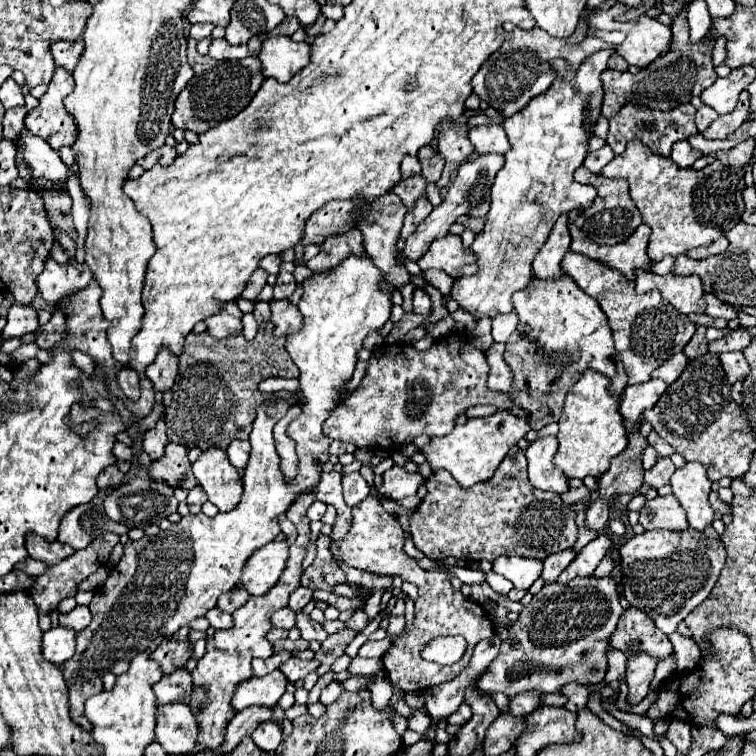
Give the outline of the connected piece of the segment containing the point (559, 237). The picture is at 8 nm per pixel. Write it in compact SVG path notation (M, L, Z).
M568 216L558 218L556 226L552 228L552 234L548 236L548 242L540 248L536 254L532 268L534 276L540 280L556 280L564 276L564 270L560 266L564 254L570 248L570 232L568 232Z

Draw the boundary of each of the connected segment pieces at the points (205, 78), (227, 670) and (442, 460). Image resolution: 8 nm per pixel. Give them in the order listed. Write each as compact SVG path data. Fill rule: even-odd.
M188 38L188 64L192 66L194 76L176 98L172 126L180 130L192 130L196 134L202 134L220 124L224 118L232 118L244 110L264 80L258 58L248 56L242 60L220 62L210 56L200 56L196 50L196 40L192 38Z
M302 492L298 494L298 498L290 504L286 518L294 522L294 526L298 528L298 538L294 542L294 546L290 546L290 558L286 562L286 568L280 576L280 582L276 582L276 586L272 590L268 590L268 594L258 596L250 596L248 602L244 606L240 606L234 612L234 626L222 632L216 632L208 644L206 644L206 654L198 660L196 668L192 670L192 684L204 684L210 692L208 692L208 700L204 704L204 710L200 710L200 714L196 714L198 720L198 746L196 750L192 750L192 754L200 752L202 748L216 748L220 746L220 742L224 740L224 726L234 718L234 710L232 710L232 696L236 692L236 688L248 678L252 676L252 658L270 658L274 654L272 644L266 640L266 632L272 628L272 614L278 612L280 608L288 606L288 596L300 586L300 576L304 574L302 568L302 560L306 556L306 546L312 538L310 532L310 518L306 516L306 510L310 508L310 504L316 500L314 492Z
M496 412L486 418L470 418L466 424L458 424L452 430L452 434L442 438L432 438L422 448L422 452L432 470L448 470L460 486L470 488L478 482L492 478L502 458L508 454L512 446L516 446L520 438L526 436L528 430L530 430L528 420L518 418L510 412Z

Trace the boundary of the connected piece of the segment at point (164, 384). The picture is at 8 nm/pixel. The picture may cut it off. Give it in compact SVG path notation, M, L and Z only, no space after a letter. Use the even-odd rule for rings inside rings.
M162 348L158 352L156 360L146 370L146 376L152 380L154 388L158 388L158 390L172 388L176 374L178 374L178 356L174 352L170 352L168 348Z

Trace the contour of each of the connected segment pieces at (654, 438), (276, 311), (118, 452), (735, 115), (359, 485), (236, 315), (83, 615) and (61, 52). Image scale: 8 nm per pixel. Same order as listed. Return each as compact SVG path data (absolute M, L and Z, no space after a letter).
M650 432L650 434L648 434L648 444L650 444L660 456L672 456L672 454L674 454L672 446L670 446L668 442L664 442L656 432Z
M272 300L272 322L276 324L276 336L288 336L304 326L304 316L288 300Z
M116 441L112 451L113 451L113 454L117 458L120 458L121 460L125 460L128 462L133 461L134 454L130 446L127 446L119 441Z
M744 90L744 92L740 92L740 98L738 98L736 108L734 108L730 114L718 116L718 118L704 130L704 136L706 136L706 138L712 138L712 140L722 140L722 138L726 138L728 134L732 134L742 122L746 122L746 120L748 120L748 114L750 114L750 94L748 94L748 90Z
M360 472L344 474L344 498L346 498L348 506L356 506L356 504L362 502L368 494L370 494L368 482L360 476Z
M226 302L218 314L210 316L204 322L208 326L208 334L212 334L214 338L224 338L228 334L238 334L242 330L240 318L242 312L238 310L238 306L234 302Z
M76 606L72 612L68 614L60 614L60 626L66 626L74 632L80 632L82 628L86 628L90 624L90 610L86 606Z
M76 40L76 42L54 42L52 44L52 58L54 58L54 64L72 72L78 58L80 58L80 50L82 50L82 40Z

